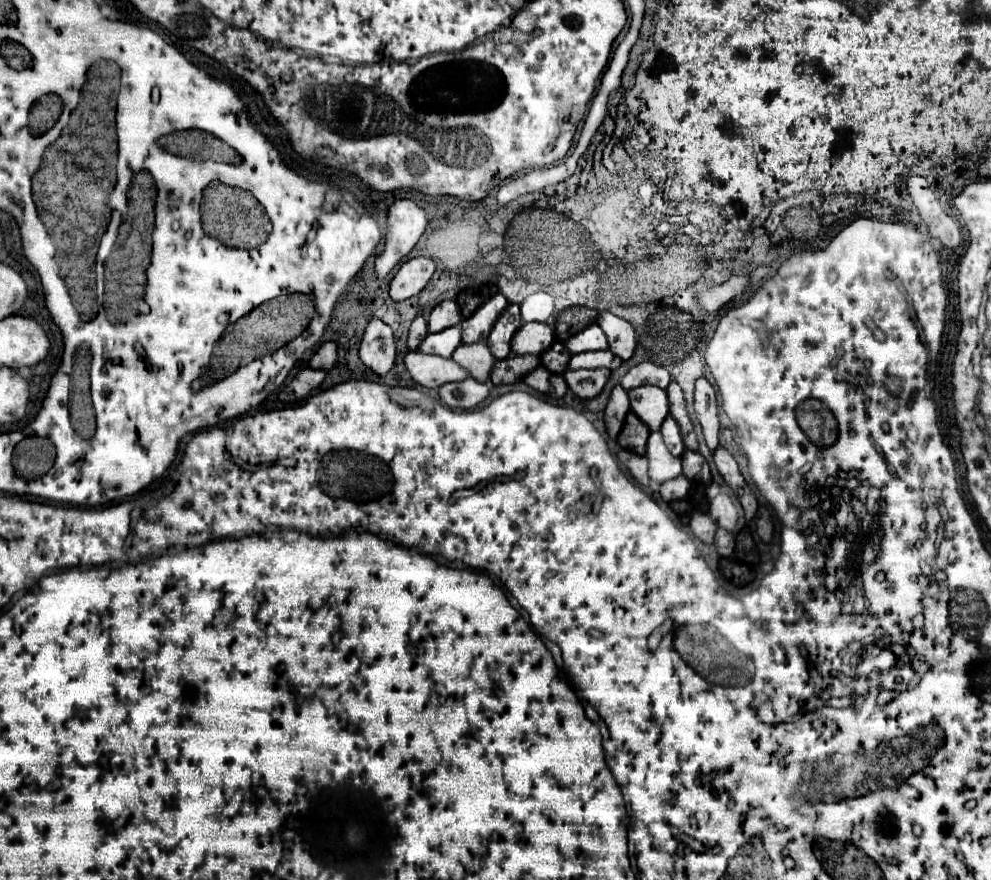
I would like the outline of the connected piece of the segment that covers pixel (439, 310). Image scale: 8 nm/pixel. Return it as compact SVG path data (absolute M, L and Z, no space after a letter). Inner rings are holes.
M442 301L440 305L436 305L432 309L430 319L428 319L428 329L432 333L436 333L436 331L444 331L448 327L454 327L460 321L462 321L462 317L460 317L460 311L458 311L456 303L454 301Z

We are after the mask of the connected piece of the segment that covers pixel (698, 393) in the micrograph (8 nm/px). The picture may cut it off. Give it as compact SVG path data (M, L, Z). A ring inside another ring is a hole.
M706 379L696 381L696 391L694 391L694 411L698 415L698 421L702 425L704 441L710 451L718 447L718 405L716 405L716 393L714 387Z

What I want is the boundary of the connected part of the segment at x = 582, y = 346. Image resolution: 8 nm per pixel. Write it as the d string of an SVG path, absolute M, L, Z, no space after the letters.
M590 325L584 331L576 333L568 343L566 343L570 353L584 353L584 351L598 351L598 349L608 349L608 341L604 331L598 325Z

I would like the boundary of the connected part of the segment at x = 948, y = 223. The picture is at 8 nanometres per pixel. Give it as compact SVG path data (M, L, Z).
M910 177L906 181L906 187L908 195L912 197L912 203L916 205L922 221L928 227L928 233L946 247L958 247L962 241L960 225L942 209L928 181L924 177Z

